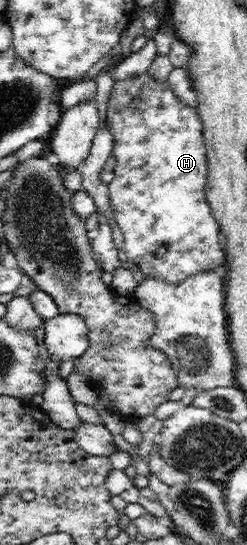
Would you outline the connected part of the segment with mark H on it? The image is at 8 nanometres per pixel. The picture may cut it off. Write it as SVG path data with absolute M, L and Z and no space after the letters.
M143 73L137 78L130 78L125 82L117 83L112 90L110 98L108 115L106 116L107 124L111 127L115 135L113 155L117 158L117 166L114 168L116 174L114 179L108 184L111 193L111 201L114 204L114 218L123 231L123 248L127 255L127 260L138 265L142 274L147 279L155 281L163 281L167 285L173 287L179 286L186 282L188 278L197 276L211 271L221 271L225 273L226 251L221 248L219 242L219 233L221 231L218 220L214 217L213 207L207 201L205 187L208 179L208 156L204 139L204 130L201 119L195 108L188 107L181 102L181 99L175 97L171 88L167 83L157 83L151 79L147 73Z

